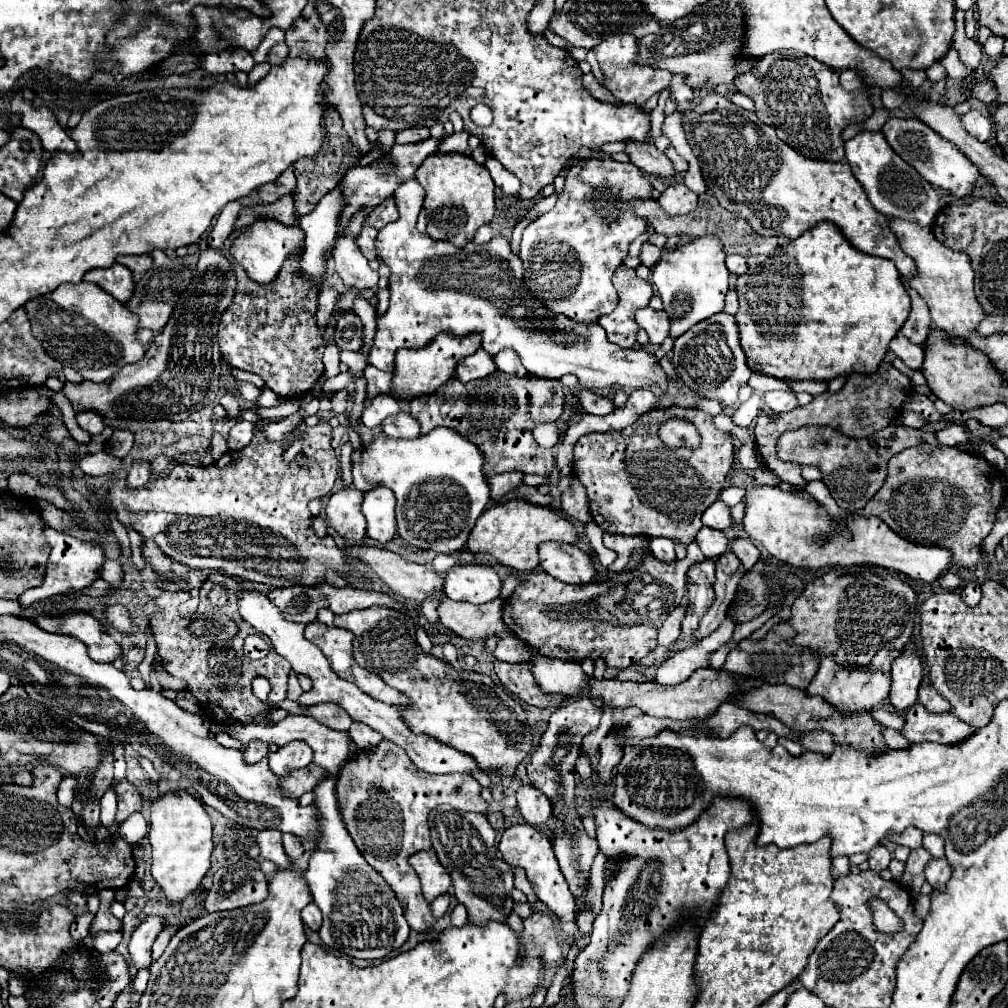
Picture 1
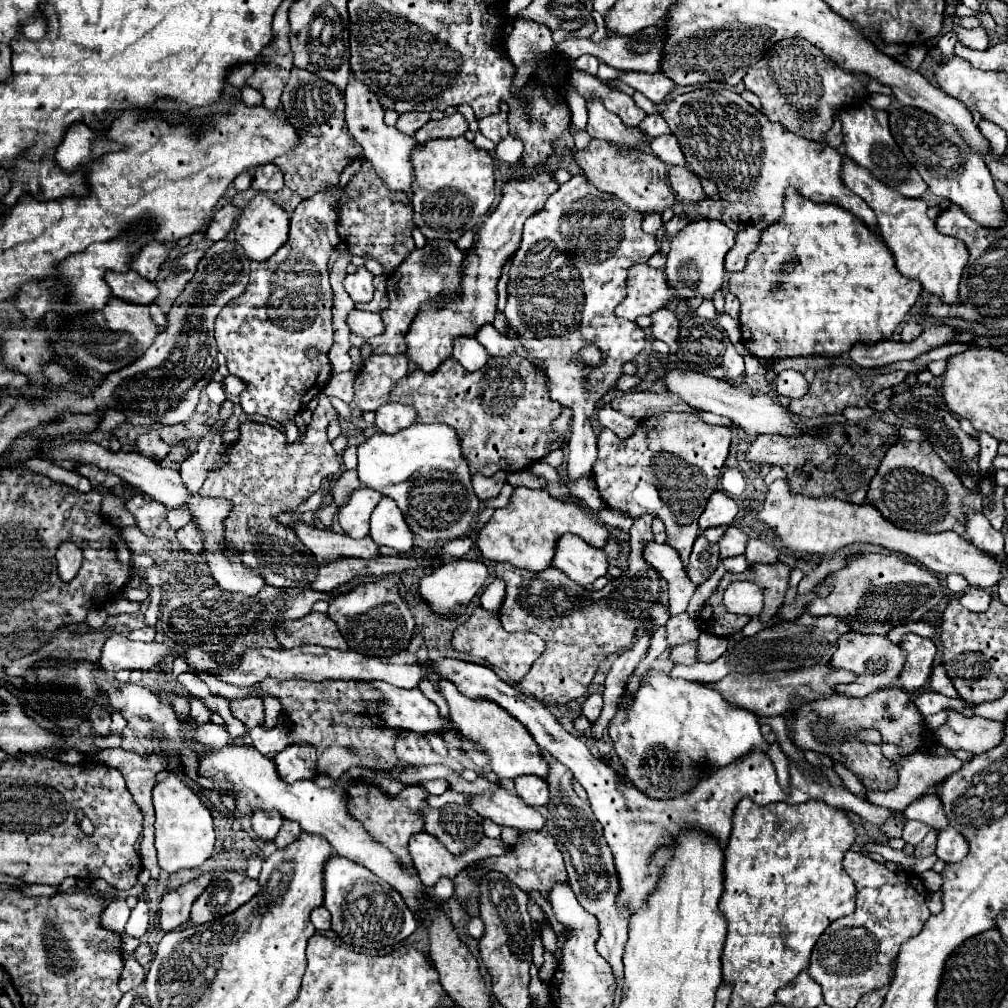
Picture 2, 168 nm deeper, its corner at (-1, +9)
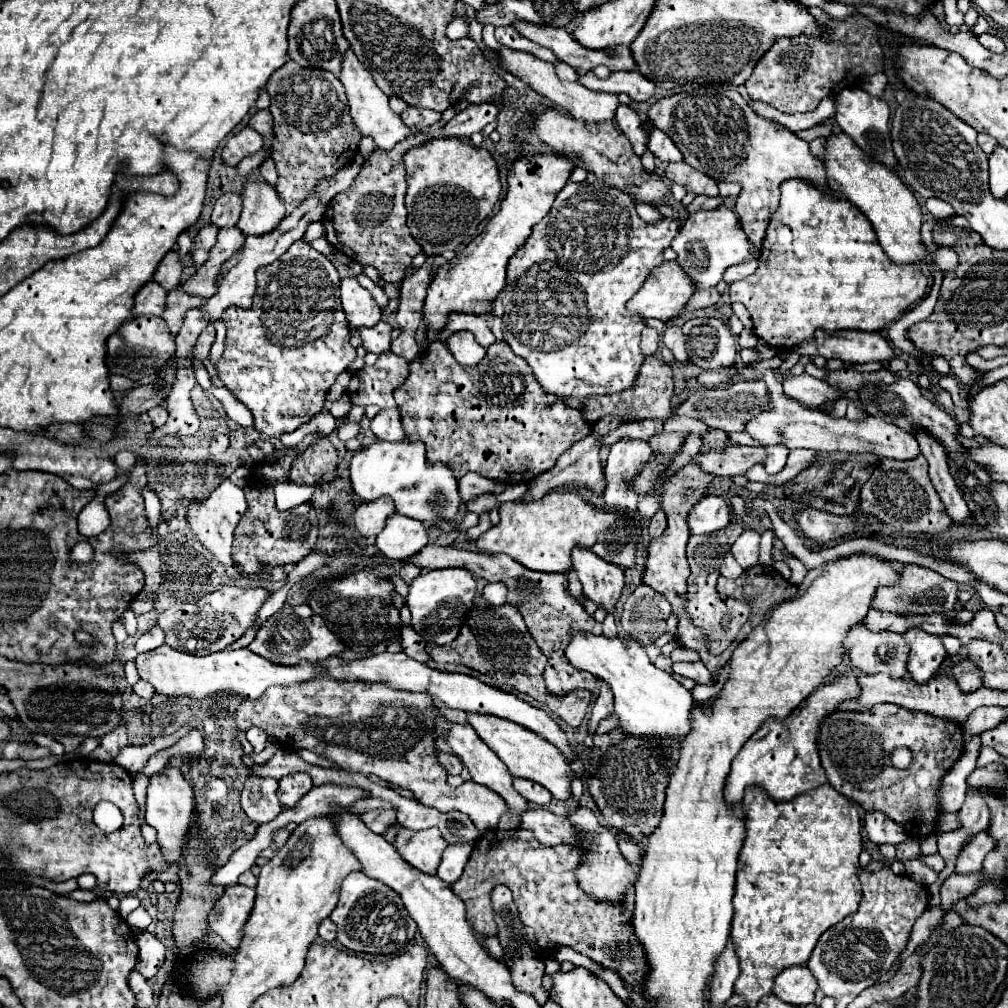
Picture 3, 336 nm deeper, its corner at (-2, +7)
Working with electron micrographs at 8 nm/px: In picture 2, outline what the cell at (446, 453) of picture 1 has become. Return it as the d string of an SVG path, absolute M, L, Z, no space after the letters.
M414 423L396 435L372 435L358 447L358 477L364 487L394 499L410 529L428 543L466 535L480 509L458 437L448 425Z

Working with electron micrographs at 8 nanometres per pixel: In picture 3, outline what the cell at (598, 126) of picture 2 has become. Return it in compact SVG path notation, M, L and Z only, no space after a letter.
M485 25L483 27L483 41L487 47L491 47L493 51L499 53L501 57L501 63L503 63L503 69L517 75L519 79L523 79L529 87L533 87L537 93L541 93L543 97L547 97L553 105L561 107L563 111L567 111L571 117L575 119L583 119L585 123L605 123L605 121L613 121L615 119L615 109L619 105L619 99L617 95L613 93L605 93L605 91L591 91L587 87L583 87L581 83L569 83L569 81L559 81L557 75L555 75L555 67L547 61L541 61L529 53L523 53L523 51L513 51L505 45L501 45L495 35L493 35L495 27L491 25Z

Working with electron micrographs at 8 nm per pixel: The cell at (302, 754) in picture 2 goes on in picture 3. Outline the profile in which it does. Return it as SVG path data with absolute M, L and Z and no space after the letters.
M291 773L279 779L279 799L285 807L293 807L309 789L313 787L313 781L307 773Z

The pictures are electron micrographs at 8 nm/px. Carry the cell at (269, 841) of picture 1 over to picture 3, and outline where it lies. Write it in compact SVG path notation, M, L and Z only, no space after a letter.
M249 777L241 791L241 807L245 815L257 825L277 817L283 809L277 797L277 779Z

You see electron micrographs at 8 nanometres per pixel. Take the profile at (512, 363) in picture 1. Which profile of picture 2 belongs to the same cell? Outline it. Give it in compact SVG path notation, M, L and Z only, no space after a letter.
M482 325L476 331L476 339L486 347L486 351L490 355L502 355L506 357L506 353L514 353L514 339L506 333L498 333L494 329L494 325Z

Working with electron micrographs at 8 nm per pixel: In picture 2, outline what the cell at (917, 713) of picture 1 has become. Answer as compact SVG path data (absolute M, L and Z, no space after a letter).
M948 711L948 721L934 731L936 741L950 751L966 749L976 755L1000 745L1006 731L1004 721L990 721L984 717L964 717L956 711Z

